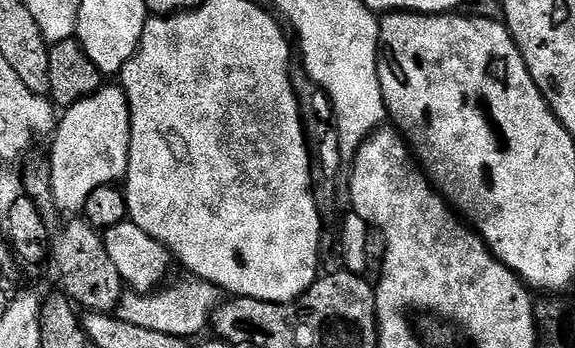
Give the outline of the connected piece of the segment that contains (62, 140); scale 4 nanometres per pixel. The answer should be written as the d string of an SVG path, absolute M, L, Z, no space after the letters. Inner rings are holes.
M100 87L98 92L85 97L58 117L51 144L51 189L55 199L54 207L63 212L82 213L85 202L93 190L110 184L118 185L126 177L131 149L131 107L122 87Z

